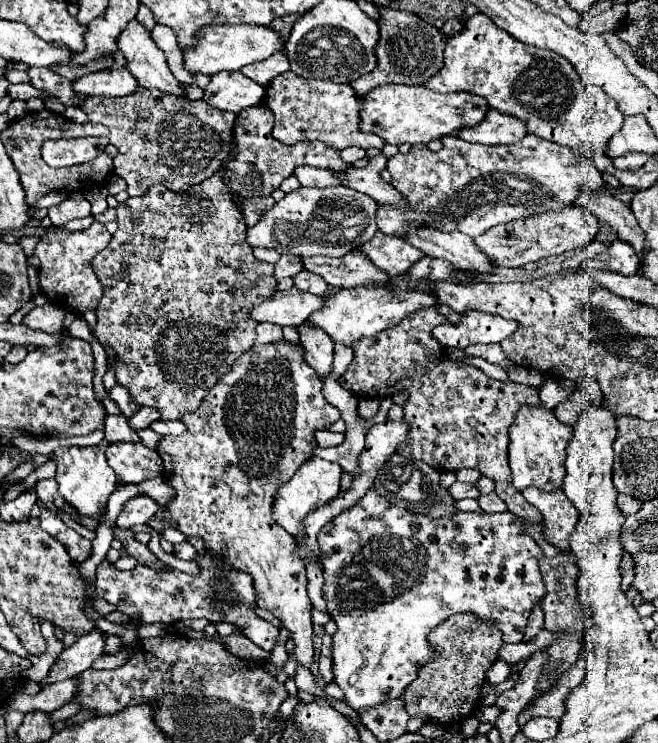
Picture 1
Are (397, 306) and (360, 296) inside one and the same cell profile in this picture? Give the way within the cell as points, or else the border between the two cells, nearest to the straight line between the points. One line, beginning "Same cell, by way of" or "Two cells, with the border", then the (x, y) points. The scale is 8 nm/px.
Same cell, by way of (378, 310)

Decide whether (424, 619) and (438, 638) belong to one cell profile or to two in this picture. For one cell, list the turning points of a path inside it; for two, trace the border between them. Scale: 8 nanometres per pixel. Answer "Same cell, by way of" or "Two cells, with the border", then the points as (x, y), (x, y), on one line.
Two cells, with the border (417, 672), (425, 663), (431, 660), (431, 650), (427, 641), (429, 633), (439, 623), (443, 623), (447, 617), (467, 611)

